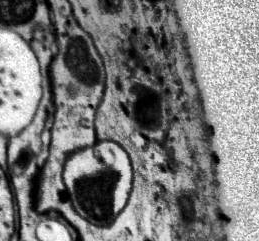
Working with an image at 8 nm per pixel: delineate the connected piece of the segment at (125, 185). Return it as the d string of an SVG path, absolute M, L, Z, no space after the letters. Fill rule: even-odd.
M97 141L91 147L77 149L65 161L63 181L77 213L97 225L107 225L125 207L131 191L131 161L125 149L115 141Z

